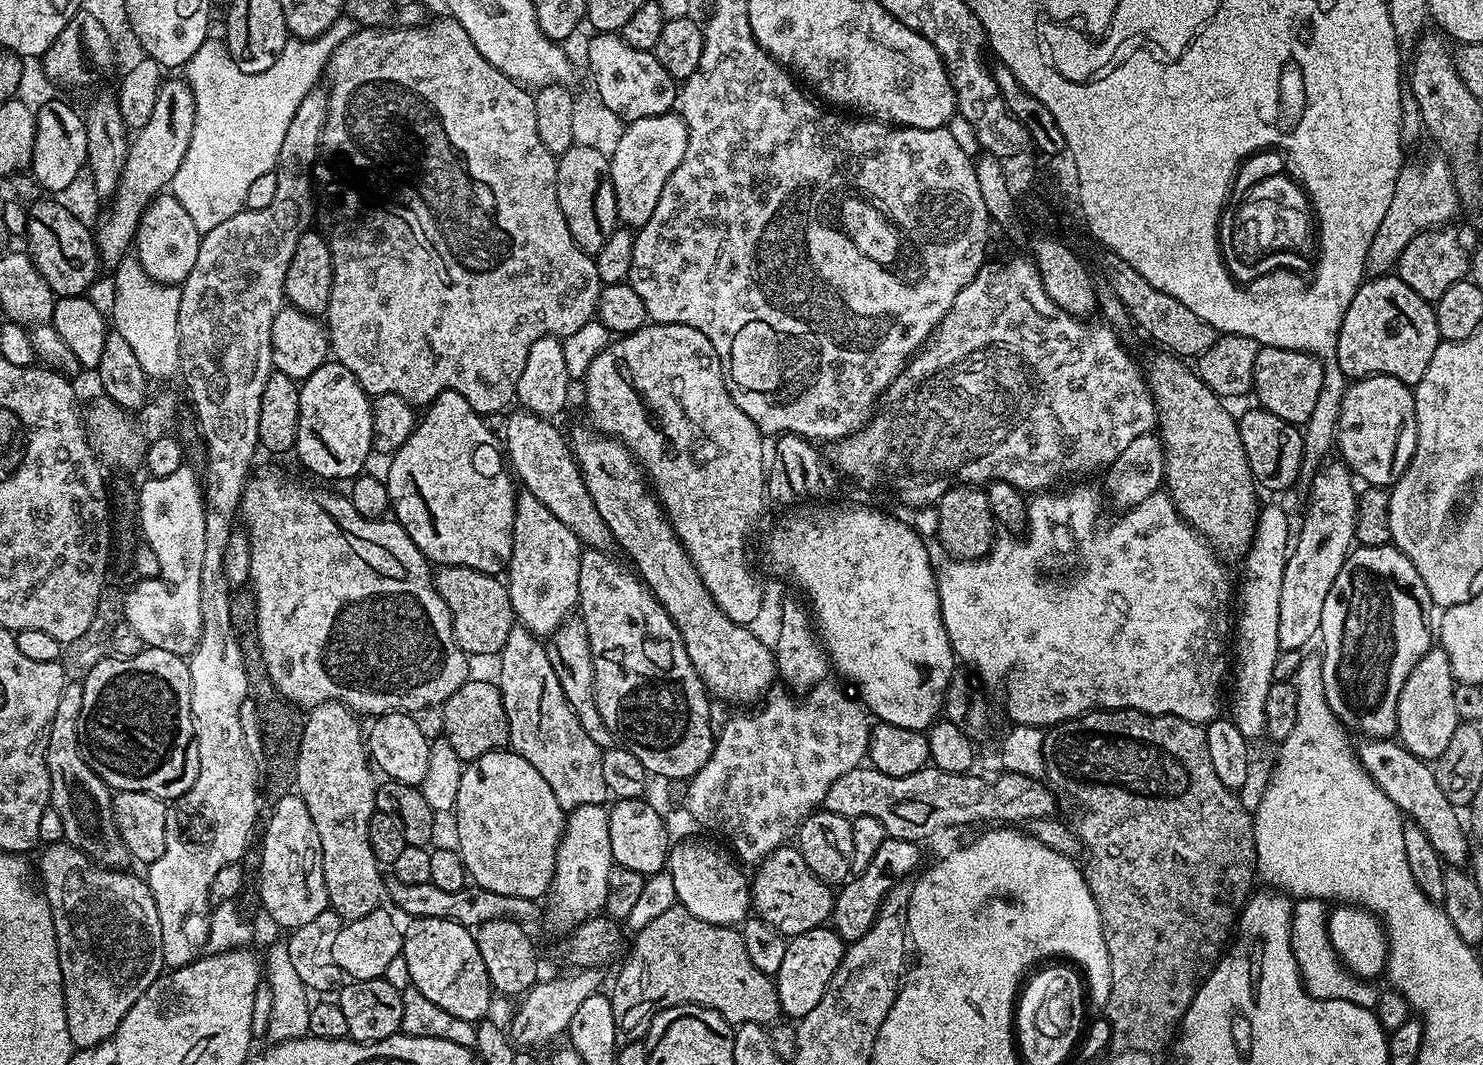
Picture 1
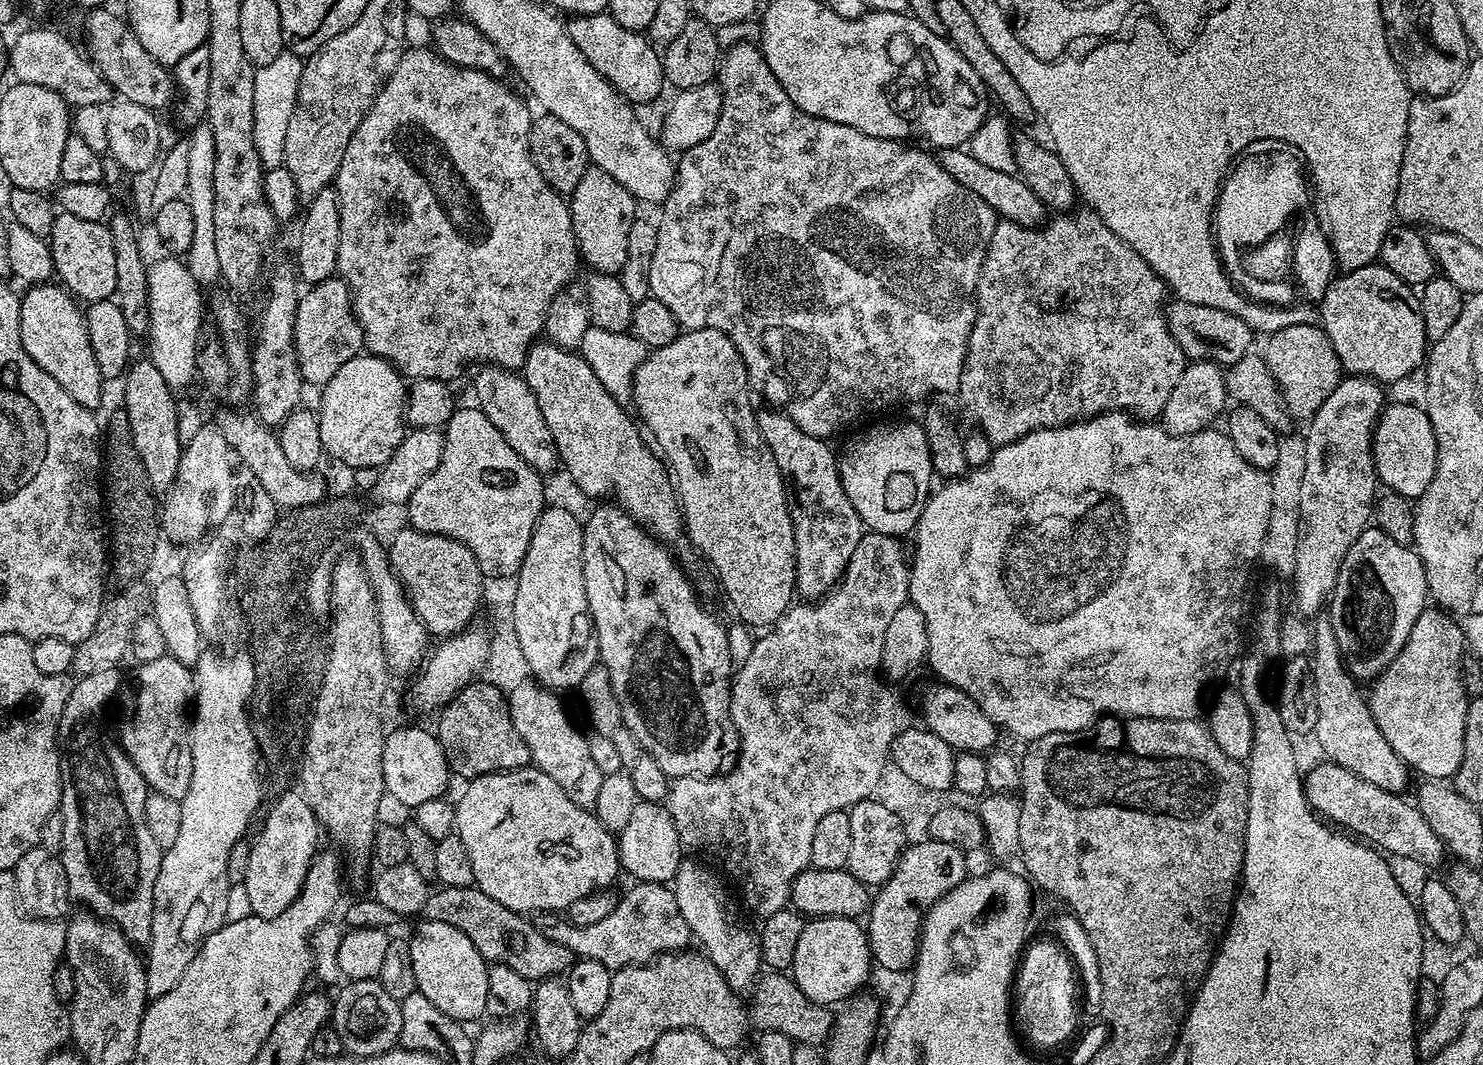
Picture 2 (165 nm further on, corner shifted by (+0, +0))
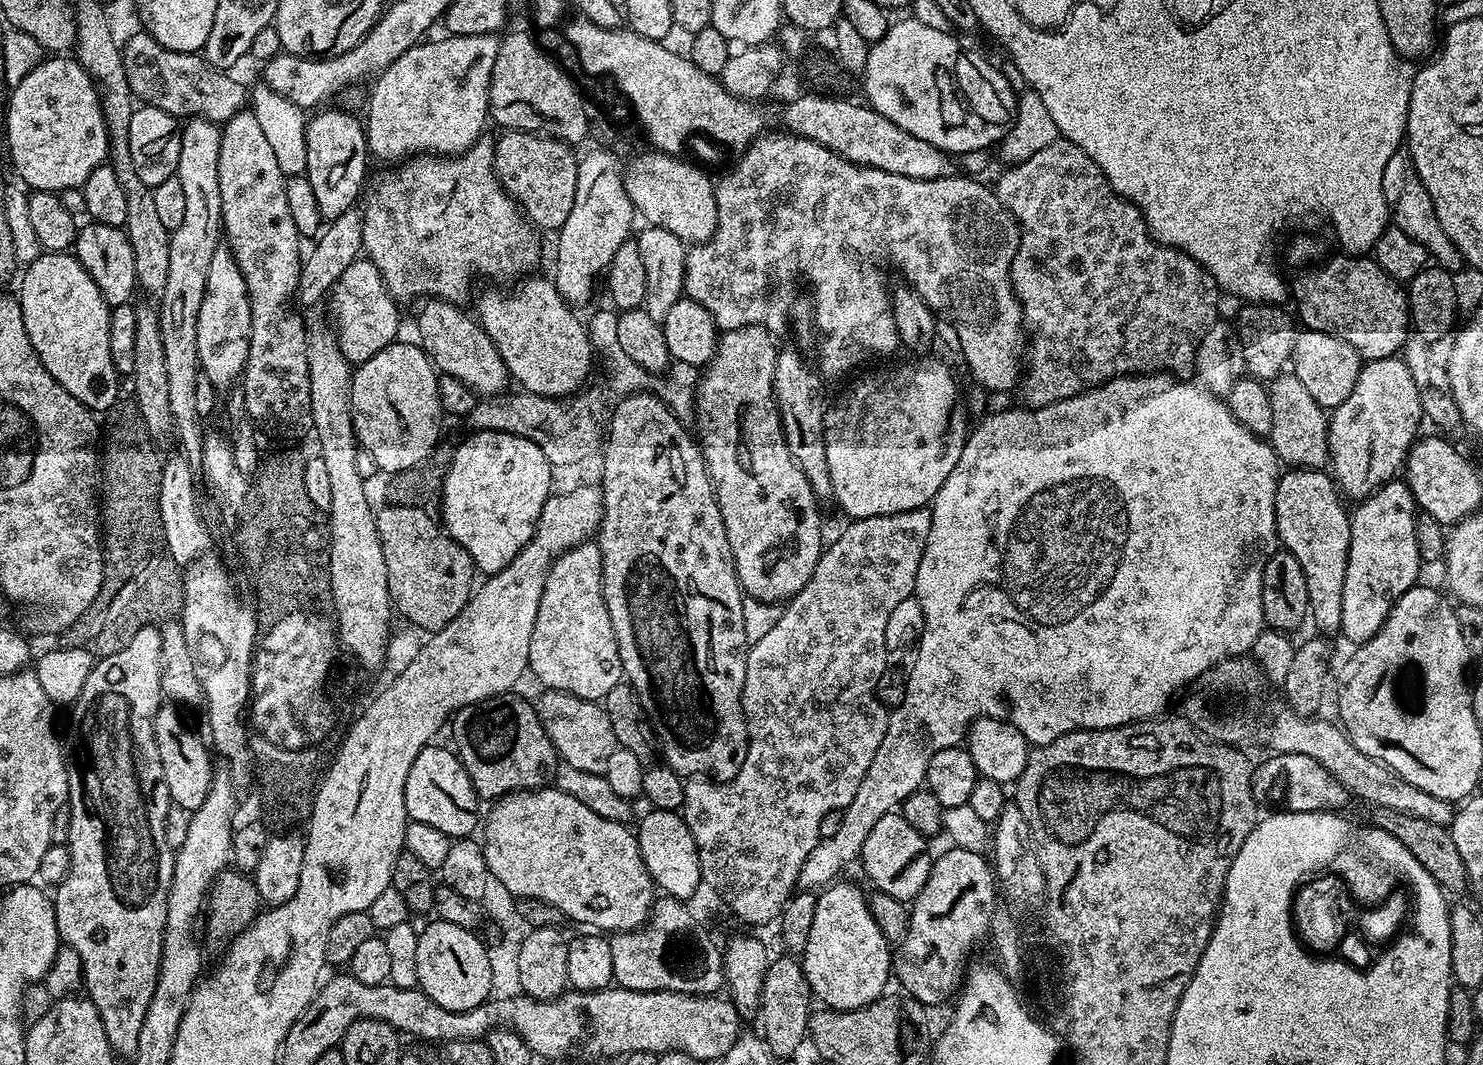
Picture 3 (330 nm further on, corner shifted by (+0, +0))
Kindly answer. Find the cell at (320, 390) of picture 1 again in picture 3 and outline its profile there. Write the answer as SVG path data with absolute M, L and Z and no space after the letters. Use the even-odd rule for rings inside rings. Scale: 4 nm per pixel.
M397 342L378 350L374 358L359 365L352 374L352 422L359 447L364 448L382 472L403 472L407 467L422 462L441 439L440 416L442 409L438 398L438 372L419 343Z

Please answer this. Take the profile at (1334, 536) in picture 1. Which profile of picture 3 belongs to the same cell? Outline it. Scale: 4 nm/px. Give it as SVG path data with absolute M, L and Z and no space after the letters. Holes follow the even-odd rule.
M1391 356L1367 361L1360 369L1358 382L1354 382L1354 394L1350 394L1342 406L1331 409L1328 417L1330 475L1341 493L1345 497L1353 496L1353 501L1359 502L1393 479L1401 471L1404 461L1408 459L1408 451L1418 439L1423 416L1414 378L1402 359Z

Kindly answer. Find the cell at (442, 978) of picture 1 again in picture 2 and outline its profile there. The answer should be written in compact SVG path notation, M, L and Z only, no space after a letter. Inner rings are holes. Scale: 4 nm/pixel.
M424 920L410 936L408 945L410 962L414 962L416 990L426 994L442 1014L461 1022L485 1015L489 965L466 934L444 922Z

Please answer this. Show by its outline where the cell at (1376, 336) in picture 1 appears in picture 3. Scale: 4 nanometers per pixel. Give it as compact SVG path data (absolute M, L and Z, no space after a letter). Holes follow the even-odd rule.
M1339 254L1325 262L1313 272L1304 272L1292 284L1292 300L1296 303L1295 315L1299 323L1309 332L1325 332L1342 338L1358 350L1361 361L1381 360L1396 356L1404 347L1410 335L1408 319L1408 298L1405 289L1392 277L1387 276L1375 259L1360 254Z

